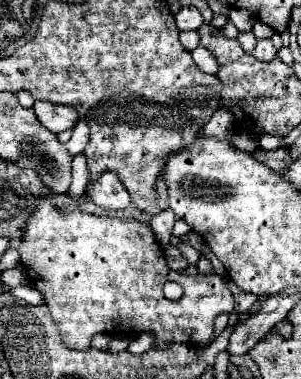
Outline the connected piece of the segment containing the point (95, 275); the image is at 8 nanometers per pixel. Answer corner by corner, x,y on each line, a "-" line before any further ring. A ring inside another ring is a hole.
37,199
37,209
27,221
19,251
29,283
41,291
45,305
57,321
61,339
69,349
87,349
95,333
151,333
155,337
153,347
157,349
165,349
171,343
207,347
213,337
213,319
223,311
233,311
233,295
227,287
227,281
217,273
189,277
169,269
161,245
155,241
153,231
145,223
121,221
115,217
95,217
79,211
61,213
55,205
51,205
51,201
-
167,281
175,281
183,287
185,293
179,301
165,299
163,285

